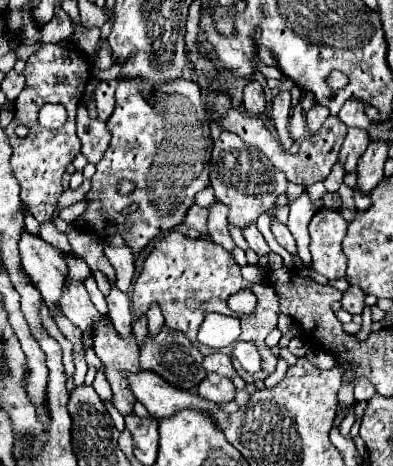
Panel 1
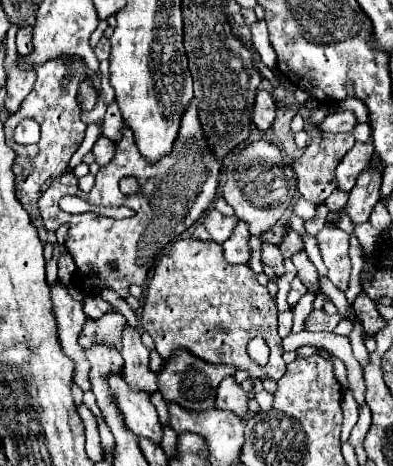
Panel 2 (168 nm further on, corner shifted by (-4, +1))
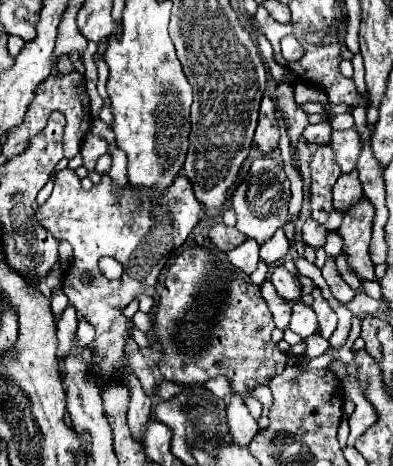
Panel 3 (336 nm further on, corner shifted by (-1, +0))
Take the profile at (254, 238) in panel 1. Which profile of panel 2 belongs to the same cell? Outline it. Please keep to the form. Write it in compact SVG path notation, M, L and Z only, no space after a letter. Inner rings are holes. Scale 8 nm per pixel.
M262 243L262 263L272 267L276 275L282 275L284 273L284 265L282 265L282 255L280 255L280 249L272 243Z

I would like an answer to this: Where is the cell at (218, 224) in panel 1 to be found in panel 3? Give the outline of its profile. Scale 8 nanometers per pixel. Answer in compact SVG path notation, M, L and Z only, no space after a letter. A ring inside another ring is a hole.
M247 240L245 244L241 244L239 248L233 248L231 252L227 252L227 260L231 262L231 266L235 266L237 270L241 270L243 274L251 274L257 270L257 262L259 262L259 244L255 244L255 240Z

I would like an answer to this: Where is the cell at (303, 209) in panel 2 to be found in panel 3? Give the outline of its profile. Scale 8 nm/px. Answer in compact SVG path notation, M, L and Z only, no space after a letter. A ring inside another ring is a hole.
M307 218L307 222L303 224L303 232L301 232L301 238L305 244L309 244L311 248L323 248L325 246L325 240L327 240L327 230L325 226L321 224L315 224L315 220Z

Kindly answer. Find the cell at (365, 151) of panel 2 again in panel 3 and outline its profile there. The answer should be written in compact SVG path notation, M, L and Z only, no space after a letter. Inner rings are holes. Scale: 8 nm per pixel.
M357 172L343 174L333 186L333 208L343 214L351 206L355 206L361 200L361 196L363 196L363 190L359 182L359 174Z

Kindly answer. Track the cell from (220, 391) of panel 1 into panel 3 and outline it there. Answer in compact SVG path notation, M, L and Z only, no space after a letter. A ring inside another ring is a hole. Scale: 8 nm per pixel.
M231 396L227 404L227 418L229 418L229 430L233 436L233 442L241 448L247 448L249 442L257 436L259 426L249 414L241 396Z

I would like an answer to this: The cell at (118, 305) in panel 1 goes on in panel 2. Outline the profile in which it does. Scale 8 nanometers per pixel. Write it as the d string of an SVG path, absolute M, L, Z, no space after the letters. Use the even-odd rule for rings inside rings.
M124 325L122 329L122 357L124 375L132 387L140 387L146 393L156 391L156 375L148 369L148 347L140 341L140 329Z

